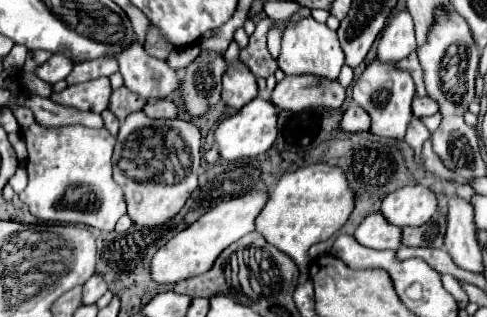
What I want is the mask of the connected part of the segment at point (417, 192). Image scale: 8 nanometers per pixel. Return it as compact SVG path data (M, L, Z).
M406 185L396 189L382 201L382 215L398 227L406 225L422 225L426 223L438 209L436 195L424 185Z

